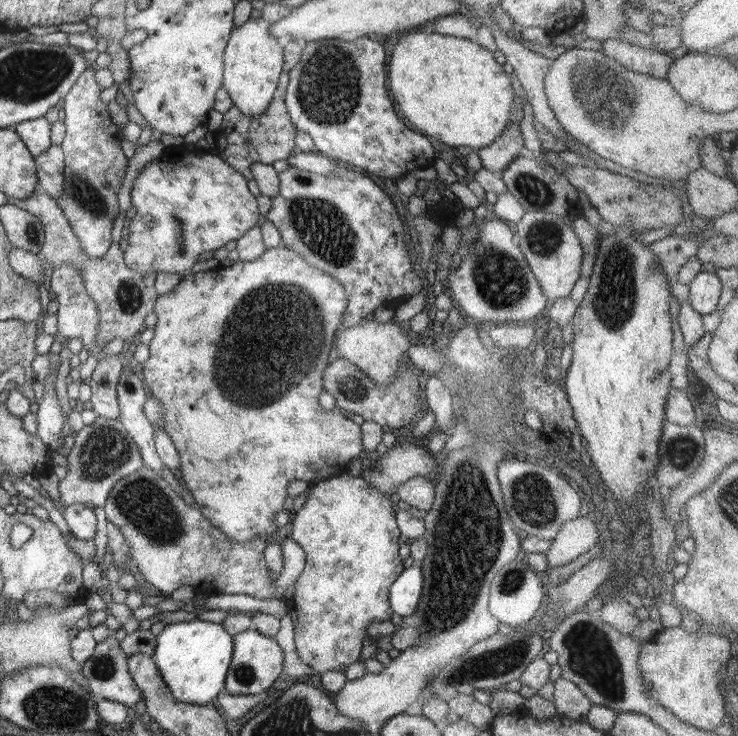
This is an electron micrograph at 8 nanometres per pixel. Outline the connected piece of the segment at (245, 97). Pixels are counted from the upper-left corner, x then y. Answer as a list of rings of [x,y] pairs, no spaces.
[[[272,17],[249,18],[230,33],[222,60],[222,84],[231,103],[245,116],[259,116],[266,112],[277,92],[277,80],[281,74],[282,48],[277,39],[268,34]]]

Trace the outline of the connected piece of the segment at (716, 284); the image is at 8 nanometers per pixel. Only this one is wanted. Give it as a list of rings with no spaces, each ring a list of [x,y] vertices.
[[[699,271],[688,284],[689,306],[700,315],[716,309],[721,292],[721,282],[715,273]]]

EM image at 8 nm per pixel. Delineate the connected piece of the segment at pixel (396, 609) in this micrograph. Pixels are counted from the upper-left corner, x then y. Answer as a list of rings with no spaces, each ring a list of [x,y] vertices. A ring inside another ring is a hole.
[[[412,564],[403,569],[388,591],[388,601],[392,614],[411,616],[417,608],[422,592],[422,572],[418,565]]]

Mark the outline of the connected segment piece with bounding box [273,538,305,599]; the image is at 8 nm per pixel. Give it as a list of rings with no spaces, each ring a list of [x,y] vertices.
[[[289,538],[280,539],[283,554],[283,570],[273,577],[273,599],[281,599],[285,589],[295,583],[305,566],[304,550]]]

